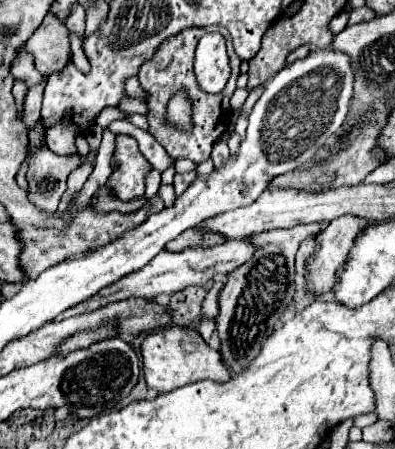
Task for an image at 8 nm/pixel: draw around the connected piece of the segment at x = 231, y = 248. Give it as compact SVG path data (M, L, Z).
M239 239L237 241L223 241L223 243L211 245L211 247L189 247L189 249L183 249L179 253L163 251L155 259L151 259L151 263L147 263L147 267L143 267L143 271L137 271L135 275L127 275L119 283L105 287L103 291L99 291L99 295L93 295L91 299L67 309L55 321L61 321L61 319L71 317L71 315L91 313L91 311L97 311L109 303L131 299L131 297L151 299L151 297L157 297L161 293L173 295L175 291L181 291L189 285L207 285L215 275L227 275L227 273L235 271L239 265L247 263L255 255L255 251L257 251L257 247L251 241L239 241Z

